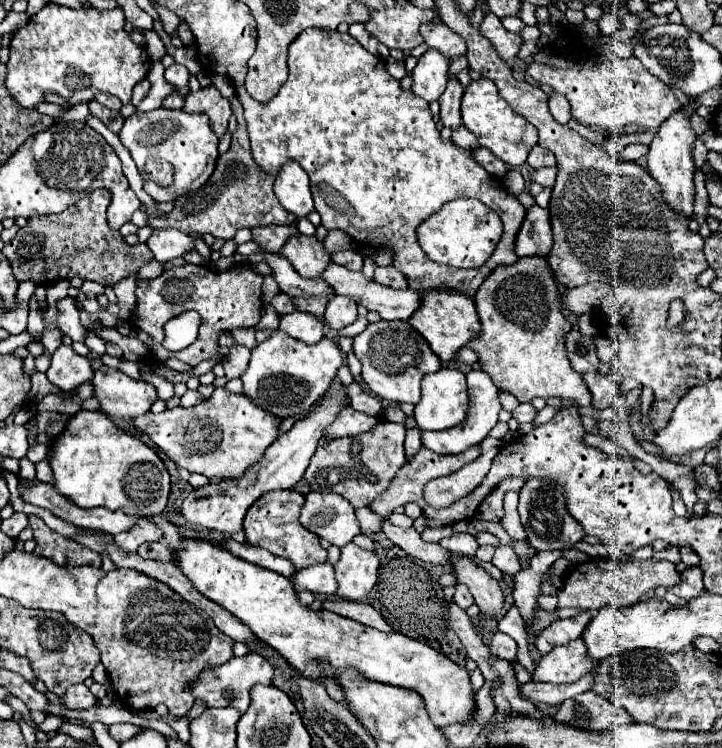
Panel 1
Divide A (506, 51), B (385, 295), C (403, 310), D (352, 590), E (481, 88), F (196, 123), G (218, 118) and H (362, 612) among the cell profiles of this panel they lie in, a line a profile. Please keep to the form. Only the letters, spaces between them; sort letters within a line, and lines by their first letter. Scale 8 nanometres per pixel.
A
B C
D
E
F
G
H

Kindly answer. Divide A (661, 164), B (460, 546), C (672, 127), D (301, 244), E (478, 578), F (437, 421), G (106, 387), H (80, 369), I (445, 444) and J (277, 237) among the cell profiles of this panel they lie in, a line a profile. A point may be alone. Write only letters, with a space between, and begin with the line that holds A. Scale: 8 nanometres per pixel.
A C
B
D
E
F
G
H
I
J

